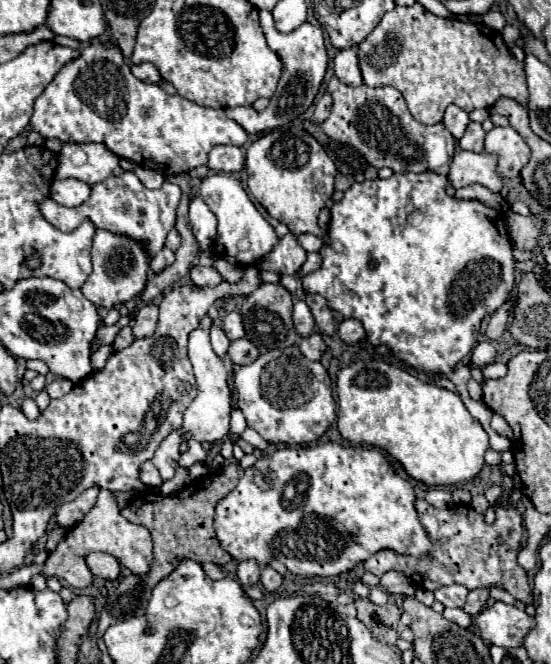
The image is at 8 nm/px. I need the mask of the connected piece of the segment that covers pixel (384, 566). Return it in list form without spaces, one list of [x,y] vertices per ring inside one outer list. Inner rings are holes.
[[[424,498],[414,500],[414,508],[420,520],[434,520],[432,526],[424,526],[430,534],[432,550],[428,556],[402,556],[398,552],[380,550],[364,560],[364,570],[376,576],[382,576],[388,570],[396,570],[406,574],[412,580],[418,580],[418,588],[437,590],[448,584],[462,584],[468,590],[484,588],[484,586],[500,586],[508,590],[516,600],[524,604],[532,604],[532,592],[528,594],[528,578],[526,572],[518,566],[516,556],[522,540],[522,516],[516,508],[496,508],[496,522],[490,526],[484,522],[484,516],[478,514],[472,506],[458,504],[454,508],[432,508]],[[498,536],[502,536],[502,544],[498,544]]]

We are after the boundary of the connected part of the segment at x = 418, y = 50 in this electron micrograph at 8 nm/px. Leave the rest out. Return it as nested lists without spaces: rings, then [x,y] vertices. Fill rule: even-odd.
[[[418,2],[408,8],[396,6],[394,10],[386,12],[380,24],[358,46],[358,62],[360,62],[360,70],[362,70],[362,78],[366,86],[396,88],[404,96],[412,116],[420,120],[422,124],[442,122],[442,114],[448,104],[456,104],[462,110],[472,112],[476,108],[492,108],[500,96],[514,98],[524,106],[528,102],[524,70],[520,68],[520,62],[510,56],[500,34],[472,22],[460,22],[454,18],[438,18],[430,14]]]

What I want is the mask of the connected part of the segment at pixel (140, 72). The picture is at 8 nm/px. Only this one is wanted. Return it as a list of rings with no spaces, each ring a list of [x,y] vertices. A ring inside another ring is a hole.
[[[138,64],[132,66],[132,74],[142,80],[142,82],[150,82],[150,84],[158,84],[160,82],[160,72],[156,70],[154,64]]]

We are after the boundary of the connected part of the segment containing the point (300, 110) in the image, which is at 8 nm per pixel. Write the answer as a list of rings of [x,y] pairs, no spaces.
[[[260,10],[260,26],[264,30],[264,36],[268,40],[270,50],[276,52],[280,56],[280,60],[282,60],[282,76],[280,76],[280,82],[278,82],[278,90],[272,96],[266,110],[257,112],[252,107],[244,106],[236,106],[236,108],[226,110],[226,114],[232,120],[236,120],[248,134],[274,130],[274,128],[284,126],[284,124],[292,122],[294,118],[302,116],[306,112],[306,108],[314,102],[314,98],[318,94],[318,88],[320,88],[320,84],[322,84],[322,80],[326,76],[326,68],[328,68],[328,54],[326,54],[324,34],[322,34],[320,26],[304,22],[294,32],[282,34],[282,32],[276,32],[272,14],[264,12],[264,10]]]

